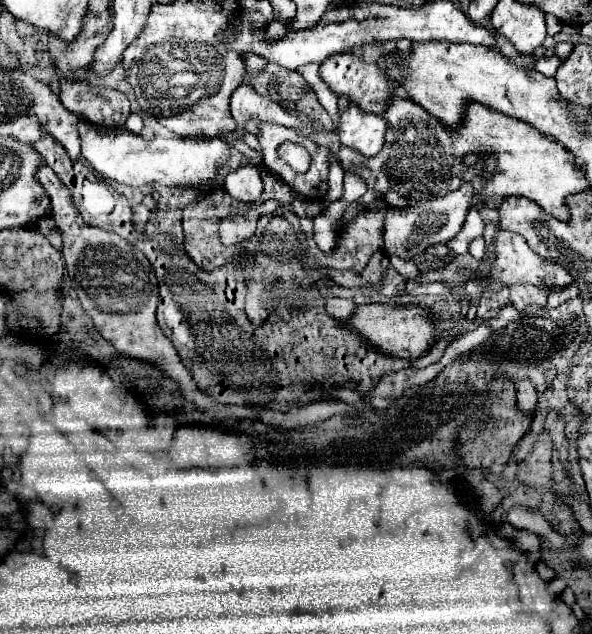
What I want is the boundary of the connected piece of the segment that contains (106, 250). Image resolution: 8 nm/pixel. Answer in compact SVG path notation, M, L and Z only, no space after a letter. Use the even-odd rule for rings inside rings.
M42 167L38 171L38 179L52 201L52 217L62 237L62 255L66 261L68 277L72 279L72 287L76 289L80 305L92 317L102 337L108 339L120 353L132 359L142 359L152 365L158 365L166 375L178 381L182 393L192 399L200 409L210 411L210 407L218 405L208 393L202 393L198 389L196 381L182 365L172 341L158 327L158 281L146 255L116 233L86 225L72 197L62 193L66 185L62 185L58 175L52 173L50 167Z

